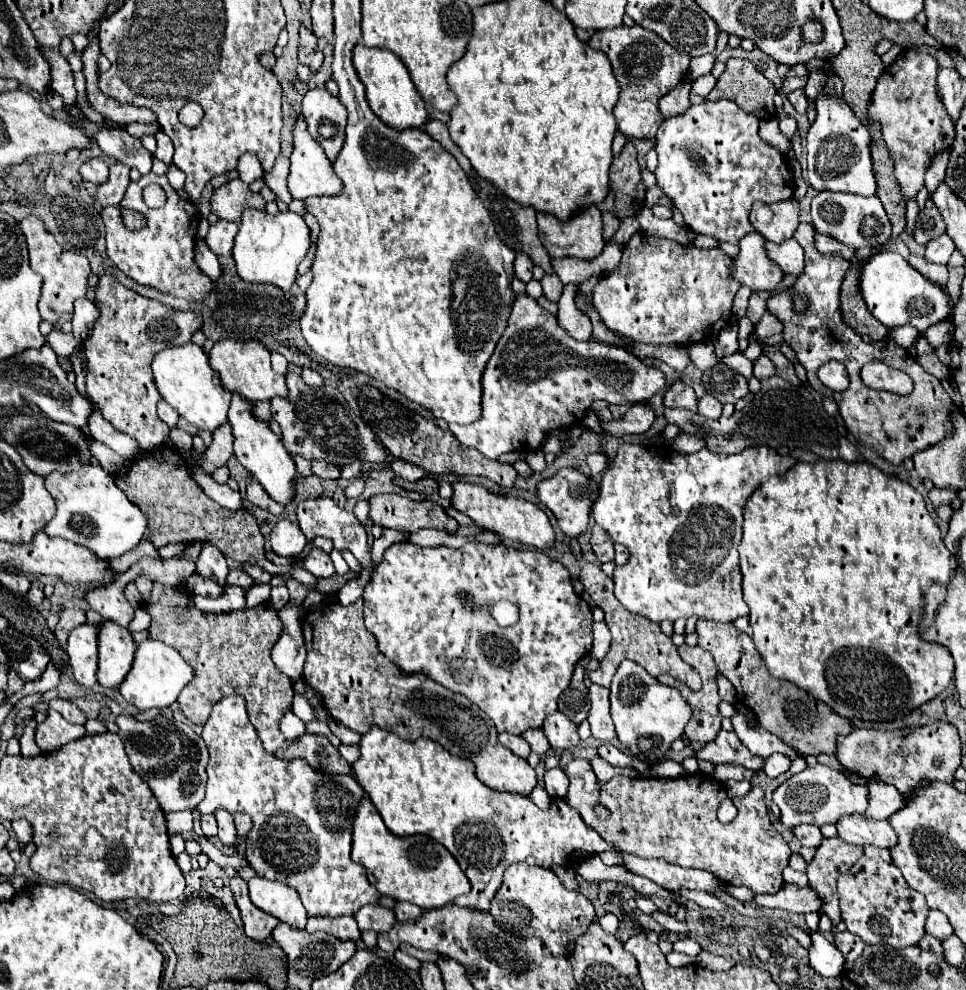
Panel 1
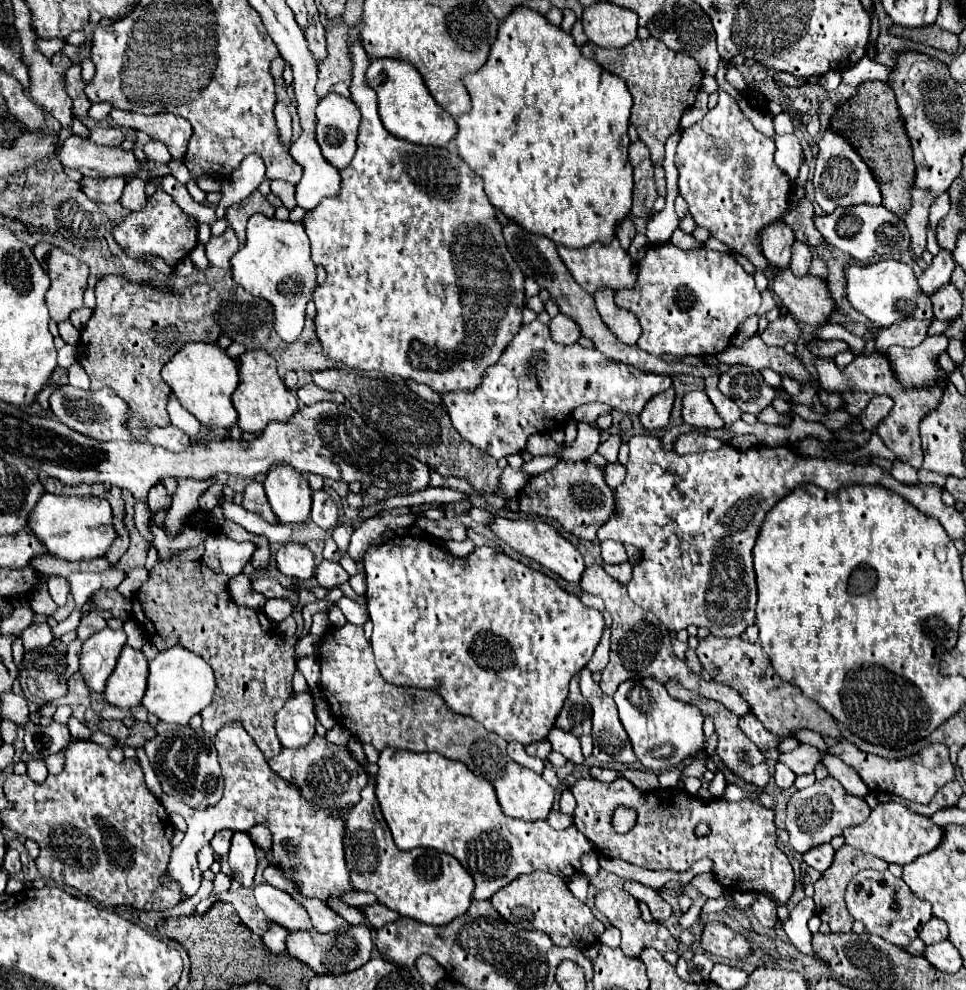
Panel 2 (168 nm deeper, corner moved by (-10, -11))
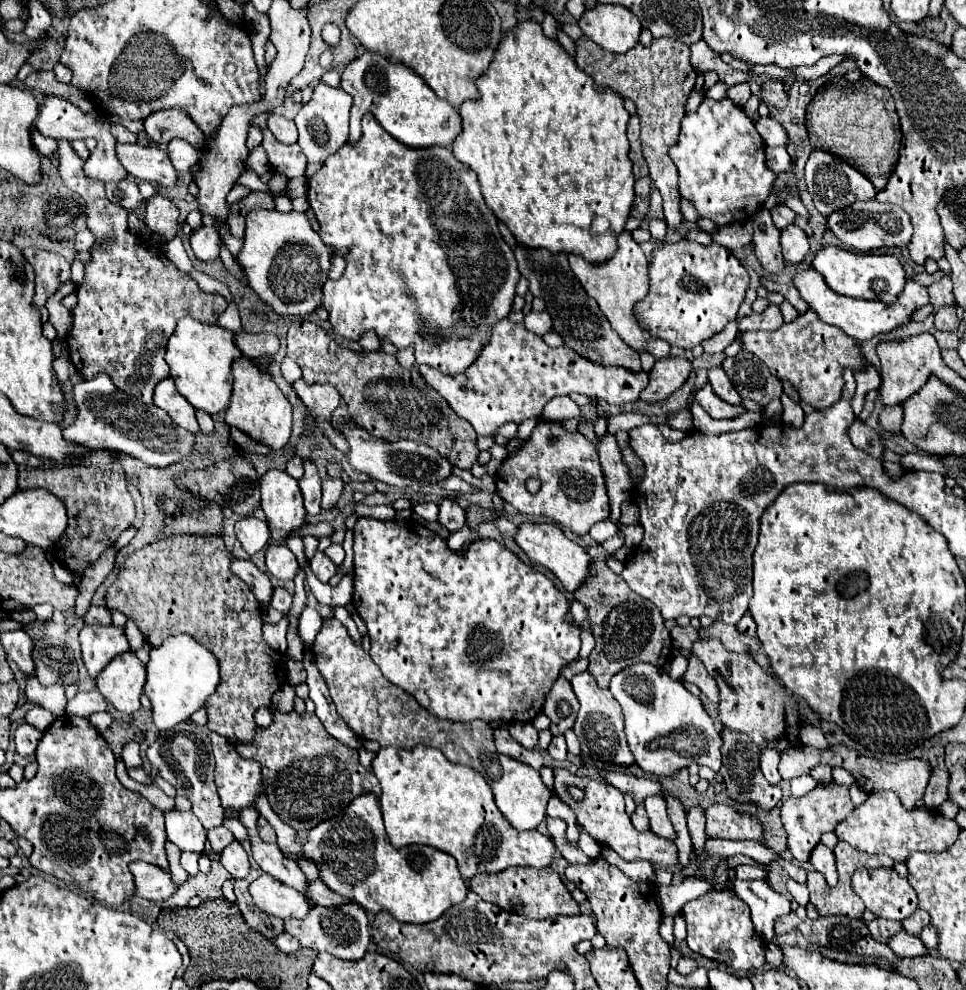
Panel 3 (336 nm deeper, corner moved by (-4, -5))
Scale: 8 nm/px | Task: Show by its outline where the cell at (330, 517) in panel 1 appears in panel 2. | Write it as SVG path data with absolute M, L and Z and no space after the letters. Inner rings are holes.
M315 490L313 492L313 508L311 508L311 520L327 530L337 526L337 504L333 502L333 498L325 492L325 490Z

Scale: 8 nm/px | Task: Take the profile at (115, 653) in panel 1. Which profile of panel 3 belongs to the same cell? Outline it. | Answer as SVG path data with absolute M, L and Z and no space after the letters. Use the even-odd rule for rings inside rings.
M127 650L115 656L97 676L97 688L119 712L133 714L141 708L139 698L145 686L145 664Z

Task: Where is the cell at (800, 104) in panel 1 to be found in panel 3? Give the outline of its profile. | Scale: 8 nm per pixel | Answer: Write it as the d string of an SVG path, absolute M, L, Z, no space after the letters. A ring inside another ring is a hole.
M767 80L767 82L763 84L761 92L763 92L765 102L769 102L769 104L773 104L773 106L777 106L777 108L785 108L787 102L789 102L789 96L787 96L781 80Z

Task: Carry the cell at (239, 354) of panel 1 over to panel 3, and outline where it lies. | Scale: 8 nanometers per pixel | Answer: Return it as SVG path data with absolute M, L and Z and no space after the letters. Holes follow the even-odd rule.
M237 358L233 362L233 394L231 404L225 412L225 422L229 426L237 426L243 430L249 438L259 440L273 450L283 448L291 436L291 404L279 390L279 386L273 382L273 378L261 370L253 360L249 358Z

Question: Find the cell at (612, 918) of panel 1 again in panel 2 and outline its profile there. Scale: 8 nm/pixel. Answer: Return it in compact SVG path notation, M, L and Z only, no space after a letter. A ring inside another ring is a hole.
M607 928L601 936L599 936L599 942L601 944L607 944L607 946L611 946L611 948L615 948L615 946L619 946L619 942L621 942L621 934L617 932L617 928Z

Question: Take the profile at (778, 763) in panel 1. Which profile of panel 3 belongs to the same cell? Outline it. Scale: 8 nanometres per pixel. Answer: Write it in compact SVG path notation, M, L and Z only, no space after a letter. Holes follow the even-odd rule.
M763 750L761 752L761 772L769 784L781 782L781 774L779 774L777 766L779 766L779 752L777 750Z

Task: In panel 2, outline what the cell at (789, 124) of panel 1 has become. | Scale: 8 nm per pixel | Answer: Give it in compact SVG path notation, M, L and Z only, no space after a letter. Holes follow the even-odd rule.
M781 112L773 118L773 128L777 134L791 134L795 128L793 128L793 120L787 112Z

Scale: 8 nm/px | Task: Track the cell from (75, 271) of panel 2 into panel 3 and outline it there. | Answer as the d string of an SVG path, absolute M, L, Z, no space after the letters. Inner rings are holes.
M25 248L23 256L29 264L35 266L35 296L33 302L37 308L45 304L49 296L57 292L61 284L65 284L71 278L71 262L67 262L63 256L55 252L45 252L39 248Z

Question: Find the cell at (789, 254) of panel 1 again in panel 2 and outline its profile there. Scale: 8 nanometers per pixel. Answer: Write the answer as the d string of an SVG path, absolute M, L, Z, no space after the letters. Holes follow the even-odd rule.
M795 242L793 244L793 258L791 258L791 272L795 276L805 276L809 272L809 266L811 266L811 250L807 244L803 242Z

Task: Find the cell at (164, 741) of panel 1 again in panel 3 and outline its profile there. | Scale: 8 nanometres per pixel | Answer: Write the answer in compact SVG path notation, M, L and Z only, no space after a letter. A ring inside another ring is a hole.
M175 734L175 736L159 736L149 748L147 748L147 760L151 766L159 772L161 778L165 778L169 784L177 788L177 794L185 796L193 804L193 814L201 820L205 830L221 826L223 824L223 810L219 806L219 794L213 780L213 768L215 762L211 758L211 746L209 740L203 738L203 750L187 734Z

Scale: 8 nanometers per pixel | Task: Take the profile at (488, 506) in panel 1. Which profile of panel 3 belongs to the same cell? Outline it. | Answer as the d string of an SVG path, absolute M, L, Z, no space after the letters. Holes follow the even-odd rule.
M523 522L523 524L517 526L517 532L515 532L513 538L519 544L519 548L529 556L531 562L549 568L569 592L575 592L581 586L581 582L589 576L591 556L579 544L569 540L559 526L555 526L555 524Z

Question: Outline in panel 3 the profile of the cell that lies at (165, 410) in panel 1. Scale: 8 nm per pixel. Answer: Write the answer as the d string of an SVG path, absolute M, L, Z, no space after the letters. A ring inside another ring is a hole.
M165 378L155 386L153 400L155 400L155 406L163 408L175 420L175 424L183 426L191 434L199 430L199 424L195 420L195 408L189 406L187 400L183 400L183 396L177 392L171 378Z

